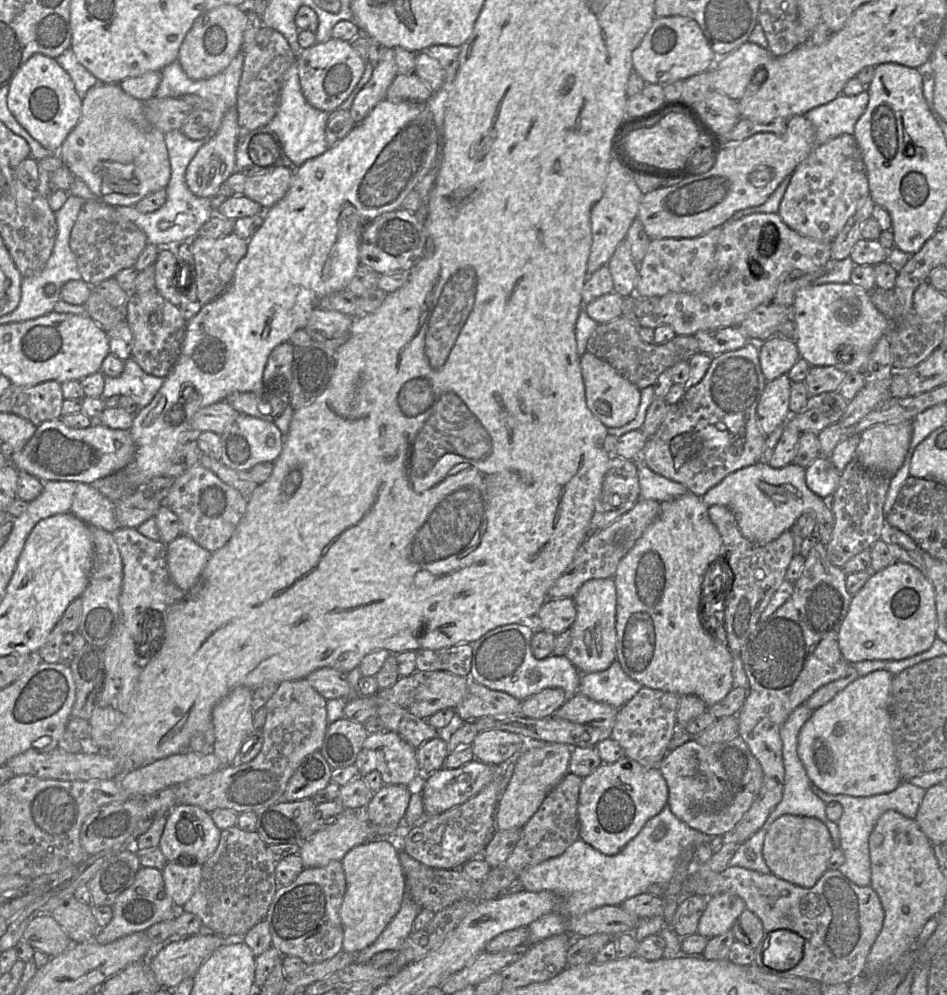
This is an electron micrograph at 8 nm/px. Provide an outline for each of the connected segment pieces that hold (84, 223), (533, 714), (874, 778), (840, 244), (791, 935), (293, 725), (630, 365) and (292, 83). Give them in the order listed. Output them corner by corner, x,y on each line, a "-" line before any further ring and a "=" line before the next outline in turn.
98,199
87,200
82,206
69,240
82,280
91,286
133,267
147,243
142,229
121,215
116,207
=
546,688
521,702
519,714
531,719
553,715
569,698
561,688
=
876,670
848,684
829,702
815,709
798,735
798,756
813,785
832,795
869,797
889,793
903,781
893,743
889,714
889,694
893,675
=
868,196
849,218
842,231
831,244
831,258
842,260
850,256
855,244
862,238
861,229
866,220
872,217
875,203
=
787,929
775,930
763,952
764,963
777,971
790,970
802,959
803,949
804,939
799,934
=
305,678
279,683
264,706
266,718
260,730
263,744
257,756
250,762
244,764
235,762
230,766
221,767
212,774
175,784
171,788
175,793
177,804
198,806
208,813
216,809
231,809
240,814
266,809
281,801
290,778
302,760
311,753
319,751
323,744
328,727
326,701
=
620,316
610,322
599,324
588,339
587,352
608,362
617,372
628,379
640,390
654,386
658,377
680,361
700,353
698,341
693,335
675,336
666,344
644,342
638,332
638,326
=
296,60
284,75
278,111
267,124
278,135
284,152
293,162
294,168
300,167
305,161
321,155
328,149
325,139
328,115
329,112
312,107
305,99
300,87

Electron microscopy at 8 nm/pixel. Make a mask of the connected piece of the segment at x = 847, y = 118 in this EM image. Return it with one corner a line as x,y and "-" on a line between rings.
865,90
855,96
840,94
829,103
811,109
805,117
815,128
815,146
842,134
854,135
854,128
869,101

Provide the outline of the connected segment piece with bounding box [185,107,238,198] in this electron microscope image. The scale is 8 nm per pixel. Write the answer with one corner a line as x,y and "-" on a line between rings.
230,108
217,132
207,139
187,166
185,181
189,190
201,198
211,198
220,186
235,172
235,150
238,140
238,111

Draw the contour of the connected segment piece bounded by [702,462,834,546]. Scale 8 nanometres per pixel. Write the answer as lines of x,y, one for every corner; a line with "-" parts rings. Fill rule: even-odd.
757,462
727,475
702,496
702,500
708,508
713,505
729,508
734,513
741,534
760,546
791,530
802,514
814,513
816,535
826,545
832,537
834,516
829,501
818,497
807,487
805,475
806,469
794,463
773,468
768,463

